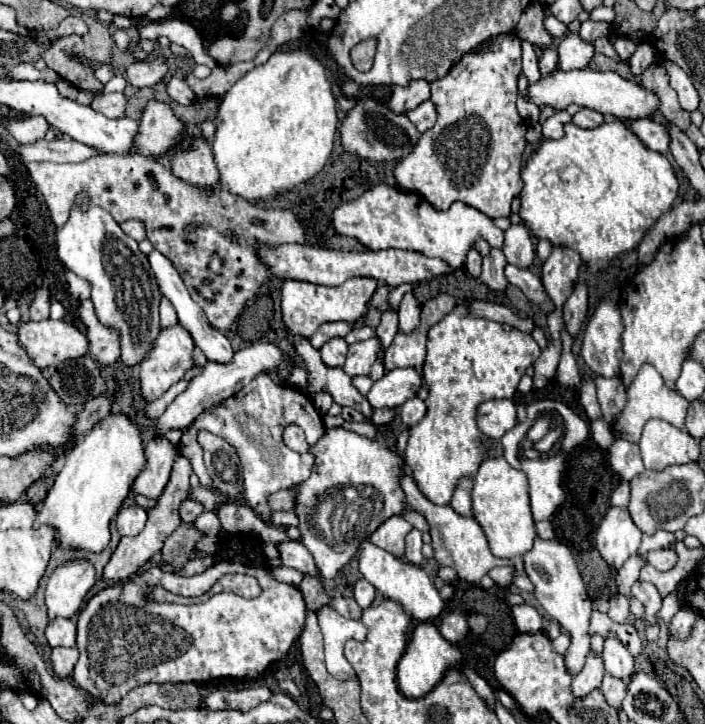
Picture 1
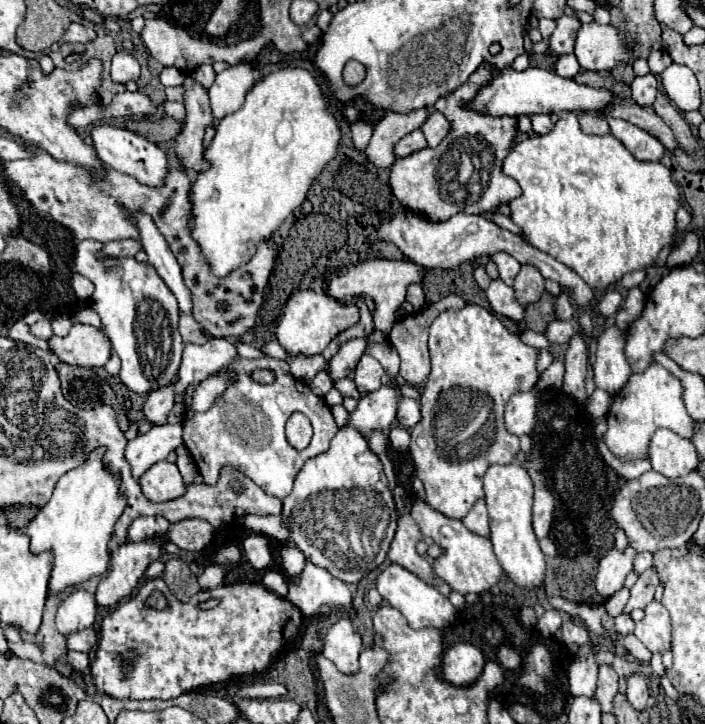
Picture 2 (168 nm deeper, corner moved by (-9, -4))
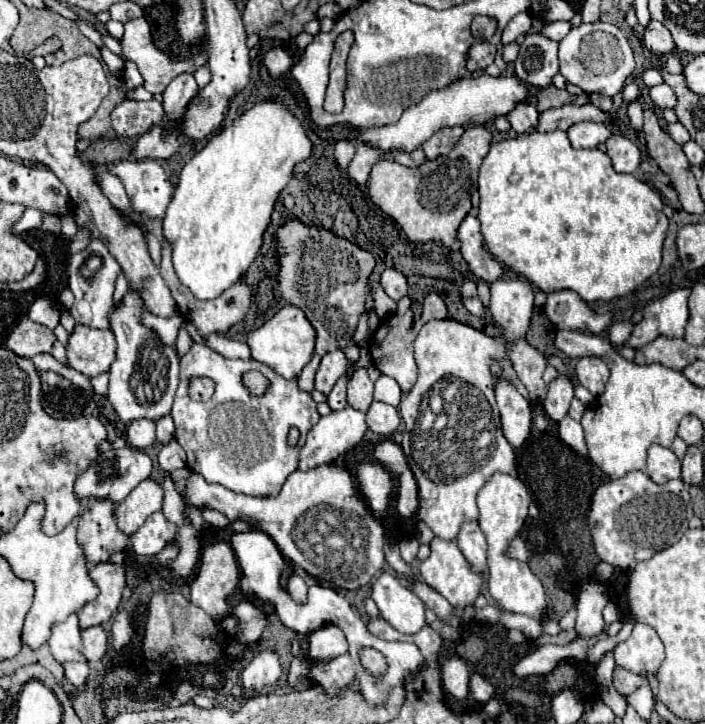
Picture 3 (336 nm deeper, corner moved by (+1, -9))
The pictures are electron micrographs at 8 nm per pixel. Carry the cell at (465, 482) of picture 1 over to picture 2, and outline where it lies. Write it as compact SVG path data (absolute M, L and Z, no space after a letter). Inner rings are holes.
M478 500L478 502L474 504L474 508L468 512L468 516L466 516L462 522L464 522L464 526L466 526L470 532L474 532L474 534L478 534L478 536L484 536L484 538L490 536L488 512L486 512L484 500Z

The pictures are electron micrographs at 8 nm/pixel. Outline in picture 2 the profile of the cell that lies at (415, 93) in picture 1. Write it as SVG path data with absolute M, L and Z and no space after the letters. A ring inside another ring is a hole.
M422 108L420 112L410 114L396 114L386 112L386 116L374 126L374 134L370 144L366 146L364 154L376 168L390 168L396 160L394 146L412 130L420 128L428 118L428 110Z

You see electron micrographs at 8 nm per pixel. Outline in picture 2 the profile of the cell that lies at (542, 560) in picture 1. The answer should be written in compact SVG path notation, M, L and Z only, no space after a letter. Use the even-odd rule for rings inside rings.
M590 646L578 648L576 660L568 668L570 696L572 698L578 698L578 696L594 698L596 678L598 678L598 664L594 660L594 650Z

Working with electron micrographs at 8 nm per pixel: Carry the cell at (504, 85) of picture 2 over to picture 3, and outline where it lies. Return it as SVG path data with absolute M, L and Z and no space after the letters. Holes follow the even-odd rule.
M480 75L476 79L458 79L452 85L444 87L442 91L428 93L418 105L408 107L402 113L398 123L362 131L358 139L382 151L396 151L396 149L412 151L414 147L420 147L426 139L434 135L434 131L442 127L456 127L466 123L480 125L480 123L494 121L496 117L510 113L510 109L514 109L518 101L528 101L530 97L532 97L530 87L522 85L522 81L518 81L518 77L514 75L500 75L500 77Z

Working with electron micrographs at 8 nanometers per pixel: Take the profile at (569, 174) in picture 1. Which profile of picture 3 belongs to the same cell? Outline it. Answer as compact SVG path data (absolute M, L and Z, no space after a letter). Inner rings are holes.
M558 129L554 133L534 131L530 135L504 139L500 143L494 143L490 147L490 153L486 155L482 167L480 167L478 191L480 191L480 215L478 215L478 219L482 223L482 235L484 235L484 243L486 243L488 251L500 263L510 267L518 275L524 275L524 279L528 279L532 285L536 285L544 293L558 291L558 289L572 289L586 303L592 303L598 299L608 301L612 297L622 297L622 295L634 291L640 283L644 283L648 277L652 277L662 263L662 243L664 243L664 237L668 231L668 219L662 213L662 209L664 209L662 195L634 175L616 173L614 167L610 165L610 157L606 157L606 153L602 149L574 149L570 145L570 139L566 137L566 133L562 133Z

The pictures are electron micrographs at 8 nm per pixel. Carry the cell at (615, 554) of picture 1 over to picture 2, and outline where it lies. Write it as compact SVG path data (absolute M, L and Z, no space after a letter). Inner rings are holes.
M626 546L624 552L618 552L616 548L612 548L598 566L598 574L594 578L594 588L600 596L610 598L614 596L622 586L624 586L624 578L628 572L632 572L632 560L634 560L636 552L632 552L632 548Z

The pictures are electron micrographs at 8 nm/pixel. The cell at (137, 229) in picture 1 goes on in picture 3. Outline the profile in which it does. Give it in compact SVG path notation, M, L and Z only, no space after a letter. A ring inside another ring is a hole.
M90 241L90 245L84 251L80 251L80 253L70 257L70 263L68 263L68 275L70 275L68 277L68 285L70 285L70 291L76 297L74 305L70 307L70 315L74 317L74 321L78 325L88 325L88 327L96 327L96 329L106 329L108 327L108 317L106 315L108 315L108 311L110 311L110 307L114 303L112 295L114 295L114 283L116 283L118 273L120 273L120 265L118 265L118 261L114 261L114 255L104 247L102 241ZM92 255L100 255L102 257L102 267L98 271L94 271L94 275L90 279L86 279L80 269L84 267L86 259L92 257Z

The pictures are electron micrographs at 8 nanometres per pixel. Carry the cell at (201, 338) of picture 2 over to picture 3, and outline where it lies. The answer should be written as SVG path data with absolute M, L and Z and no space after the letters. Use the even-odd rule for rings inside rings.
M180 329L178 339L176 339L176 351L178 351L178 355L180 355L180 357L186 355L186 353L190 351L190 345L192 345L192 343L194 343L192 335L190 335L186 329Z

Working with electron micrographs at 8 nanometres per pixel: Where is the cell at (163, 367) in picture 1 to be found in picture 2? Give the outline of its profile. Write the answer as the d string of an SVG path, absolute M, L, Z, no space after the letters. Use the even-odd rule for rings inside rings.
M174 382L168 388L160 388L156 392L150 392L144 402L144 416L148 422L160 426L166 424L166 418L174 406Z

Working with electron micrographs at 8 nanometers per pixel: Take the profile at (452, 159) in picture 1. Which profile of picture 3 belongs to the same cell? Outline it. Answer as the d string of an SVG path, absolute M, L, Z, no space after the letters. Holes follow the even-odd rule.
M476 125L466 127L450 155L426 161L418 167L404 167L392 159L380 159L370 173L370 197L404 229L410 241L426 243L428 239L438 239L444 251L448 251L458 225L472 209L470 191L478 187L478 169L490 151L490 141L492 133L484 125Z

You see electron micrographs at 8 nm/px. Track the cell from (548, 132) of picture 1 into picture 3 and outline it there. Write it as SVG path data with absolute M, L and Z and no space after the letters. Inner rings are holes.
M520 103L508 115L508 121L518 135L526 135L530 129L534 129L534 125L538 125L538 117L540 113L538 109L534 109L534 103Z

